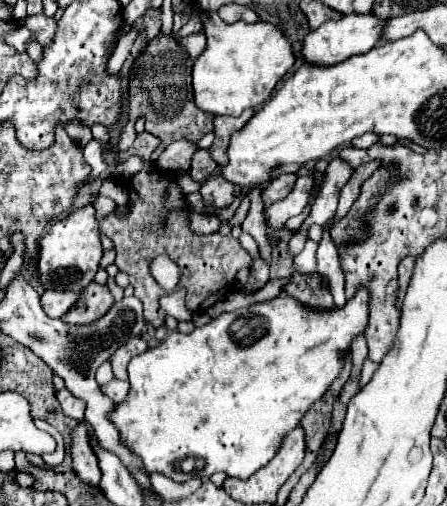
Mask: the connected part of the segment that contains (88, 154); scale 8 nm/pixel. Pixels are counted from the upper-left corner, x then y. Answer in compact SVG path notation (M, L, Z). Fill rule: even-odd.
M92 139L83 148L83 157L85 161L91 166L92 171L91 174L87 177L87 180L83 181L82 186L100 177L101 173L103 173L107 167L102 159L101 143L95 139Z

